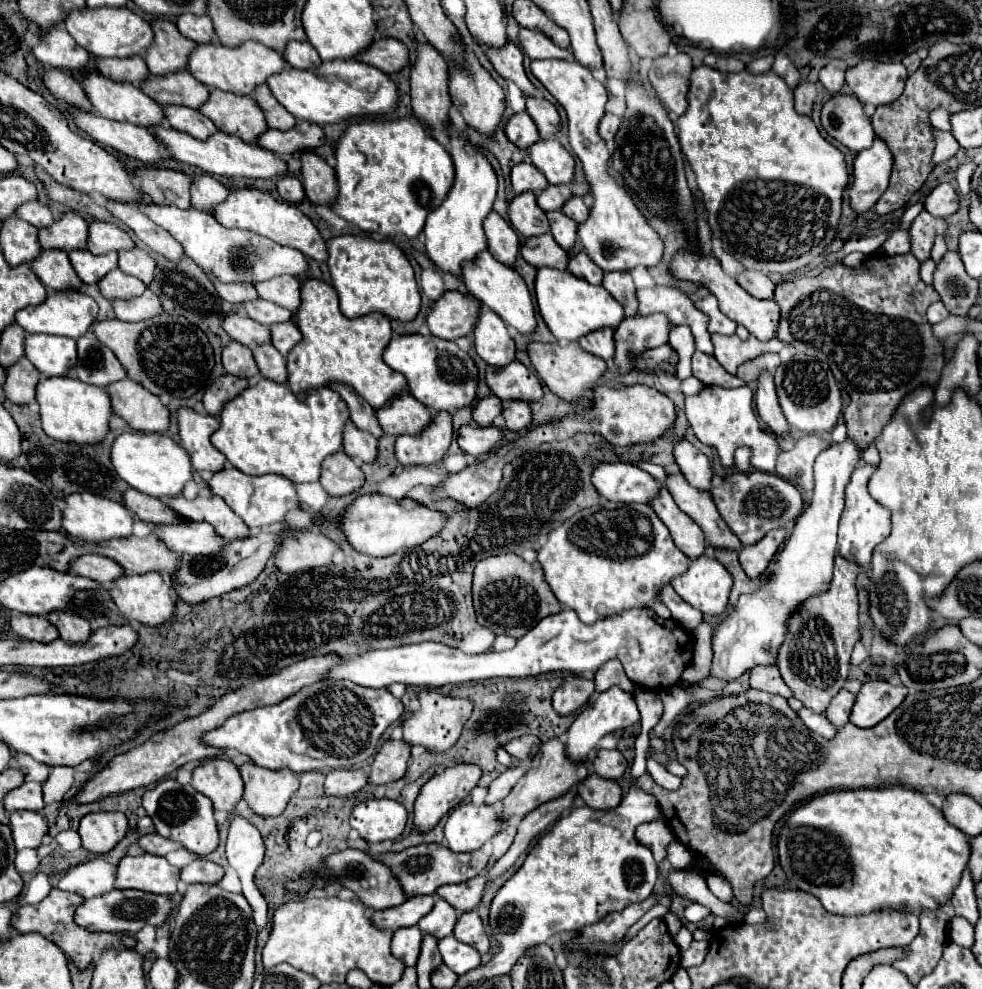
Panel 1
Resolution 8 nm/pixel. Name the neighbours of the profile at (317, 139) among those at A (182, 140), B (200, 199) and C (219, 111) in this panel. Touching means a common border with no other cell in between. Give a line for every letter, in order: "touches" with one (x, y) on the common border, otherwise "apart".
A: touches (269, 150)
B: apart
C: touches (260, 135)

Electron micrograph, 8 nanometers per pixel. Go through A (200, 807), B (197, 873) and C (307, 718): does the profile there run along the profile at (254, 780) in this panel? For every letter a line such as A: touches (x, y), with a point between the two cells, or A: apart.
A: apart
B: apart
C: touches (273, 769)

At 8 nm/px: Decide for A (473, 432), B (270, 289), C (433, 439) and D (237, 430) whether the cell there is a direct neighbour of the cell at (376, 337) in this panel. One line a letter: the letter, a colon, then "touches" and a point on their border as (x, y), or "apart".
A: apart
B: touches (299, 297)
C: apart
D: touches (305, 390)

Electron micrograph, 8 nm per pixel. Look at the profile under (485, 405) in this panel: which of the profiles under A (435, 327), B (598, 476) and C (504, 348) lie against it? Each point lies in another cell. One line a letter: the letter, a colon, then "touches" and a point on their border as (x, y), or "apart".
A: apart
B: apart
C: apart

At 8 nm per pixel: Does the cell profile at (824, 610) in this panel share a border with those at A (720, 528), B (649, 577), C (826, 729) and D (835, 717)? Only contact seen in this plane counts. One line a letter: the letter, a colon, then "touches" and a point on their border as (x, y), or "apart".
A: apart
B: apart
C: touches (813, 710)
D: touches (833, 697)

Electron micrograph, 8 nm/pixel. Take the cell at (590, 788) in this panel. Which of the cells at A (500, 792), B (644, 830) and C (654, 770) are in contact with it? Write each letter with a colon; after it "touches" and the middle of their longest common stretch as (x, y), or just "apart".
A: apart
B: apart
C: apart

